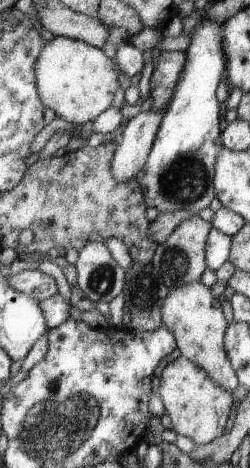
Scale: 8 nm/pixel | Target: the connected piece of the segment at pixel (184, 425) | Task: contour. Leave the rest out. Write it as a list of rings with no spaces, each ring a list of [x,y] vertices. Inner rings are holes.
[[[180,356],[164,367],[164,371],[160,373],[157,393],[166,408],[165,414],[172,420],[171,429],[177,435],[192,439],[196,445],[205,445],[226,432],[228,417],[234,405],[232,393],[216,385],[206,371],[187,358]]]

